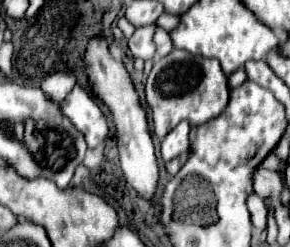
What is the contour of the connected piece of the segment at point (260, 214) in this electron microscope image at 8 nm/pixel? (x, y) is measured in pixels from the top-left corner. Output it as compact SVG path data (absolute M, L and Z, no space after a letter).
M249 193L249 197L247 197L247 209L251 213L253 227L257 227L259 231L263 231L267 227L267 209L263 205L263 199L257 193Z

